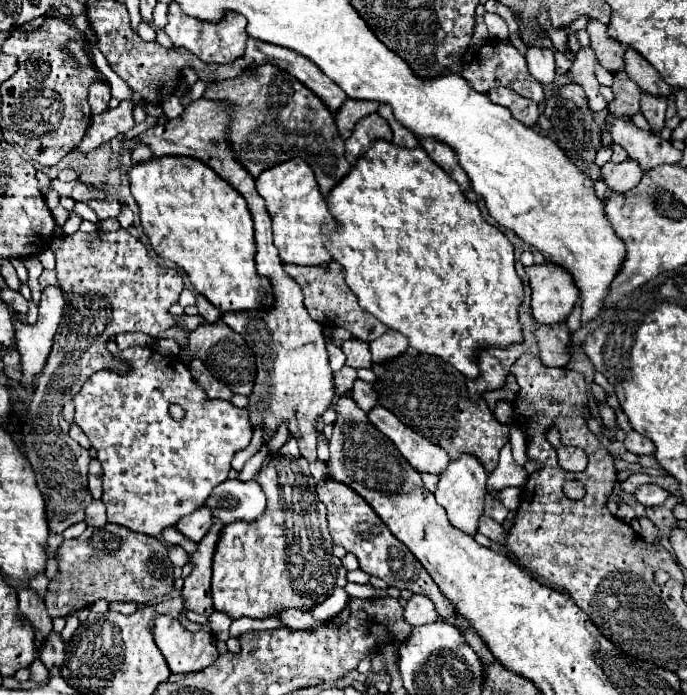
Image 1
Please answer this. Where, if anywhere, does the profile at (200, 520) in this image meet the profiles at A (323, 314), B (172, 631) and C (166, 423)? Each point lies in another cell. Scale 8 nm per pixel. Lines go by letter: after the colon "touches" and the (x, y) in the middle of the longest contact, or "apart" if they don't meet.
A: apart
B: apart
C: touches (188, 514)

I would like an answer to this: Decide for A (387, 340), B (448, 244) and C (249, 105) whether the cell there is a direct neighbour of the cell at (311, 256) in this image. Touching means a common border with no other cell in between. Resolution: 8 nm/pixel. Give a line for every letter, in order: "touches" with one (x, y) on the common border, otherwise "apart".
A: apart
B: touches (325, 245)
C: touches (302, 161)

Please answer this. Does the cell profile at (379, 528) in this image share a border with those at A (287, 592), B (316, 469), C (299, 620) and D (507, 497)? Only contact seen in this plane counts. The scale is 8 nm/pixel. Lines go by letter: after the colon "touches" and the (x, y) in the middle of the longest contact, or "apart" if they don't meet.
A: touches (325, 515)
B: touches (320, 480)
C: apart
D: apart

